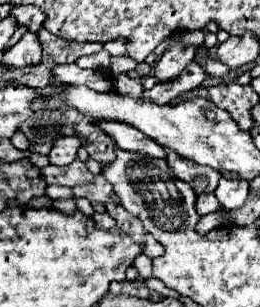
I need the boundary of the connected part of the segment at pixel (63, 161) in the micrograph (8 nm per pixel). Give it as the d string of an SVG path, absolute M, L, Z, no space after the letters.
M59 137L53 141L51 153L49 153L49 161L53 165L65 167L69 165L75 157L77 157L77 149L79 149L81 141L77 137Z

